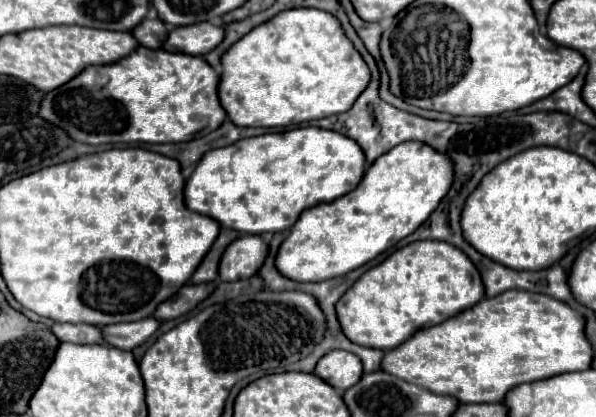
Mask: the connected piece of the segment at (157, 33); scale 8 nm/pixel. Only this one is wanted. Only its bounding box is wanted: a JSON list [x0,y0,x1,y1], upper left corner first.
[133,18,169,48]

